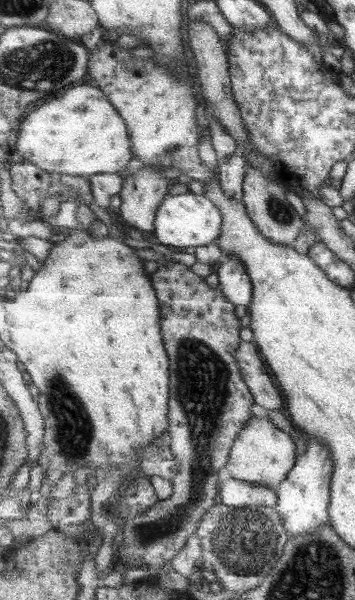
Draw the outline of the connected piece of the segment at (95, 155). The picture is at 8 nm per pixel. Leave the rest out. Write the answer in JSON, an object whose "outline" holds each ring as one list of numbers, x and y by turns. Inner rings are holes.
{"outline":[[93,83,73,85,69,88,59,99,50,99,40,102,41,105,35,105,27,115,25,119,21,121,17,126,17,141,16,141,16,153,21,155,23,161,27,160,31,163,35,163,37,167,55,174,67,174,69,176,92,176,102,173,119,173,123,171,128,163,132,161,134,155,132,154,132,138,129,135,128,124,124,120,124,116,117,111,117,108,110,102,108,95]]}

